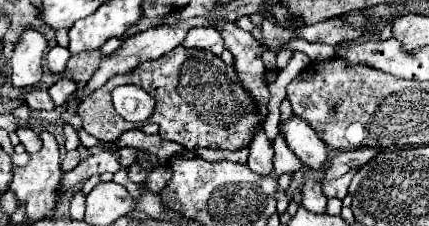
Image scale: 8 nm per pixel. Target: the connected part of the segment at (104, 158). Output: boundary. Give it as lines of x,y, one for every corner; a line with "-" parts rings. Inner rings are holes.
99,152
99,154
91,154
87,158
83,158
77,168
73,168
71,172
65,172
61,178
61,192
65,192
67,188
73,188
79,182
85,182
87,178
91,178
93,174
101,174
101,172
111,172
115,174
121,164
119,164
121,156
119,152

